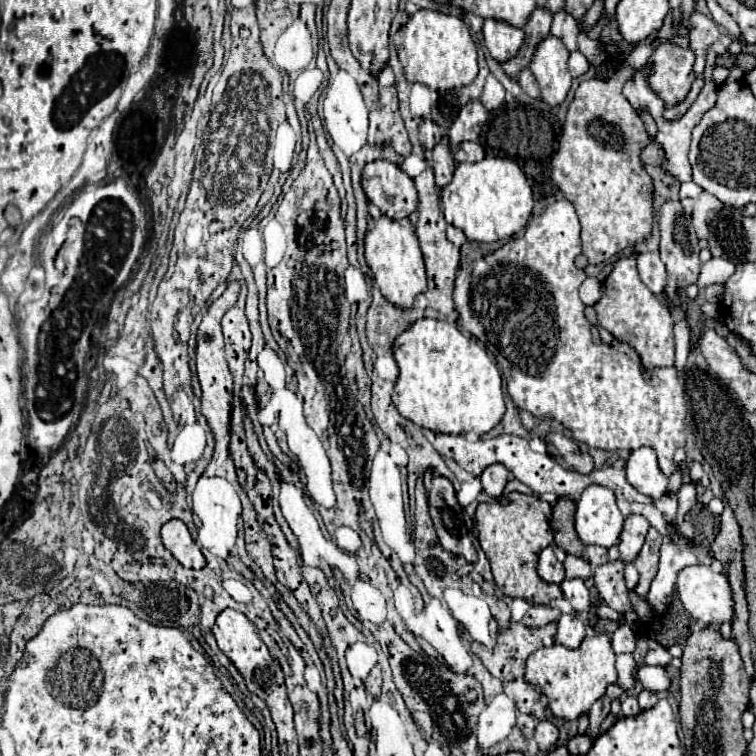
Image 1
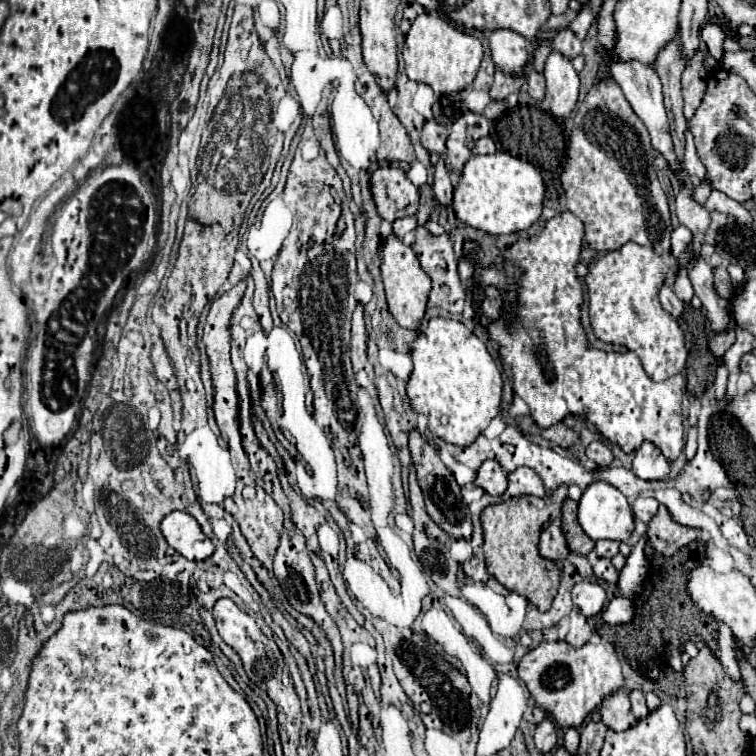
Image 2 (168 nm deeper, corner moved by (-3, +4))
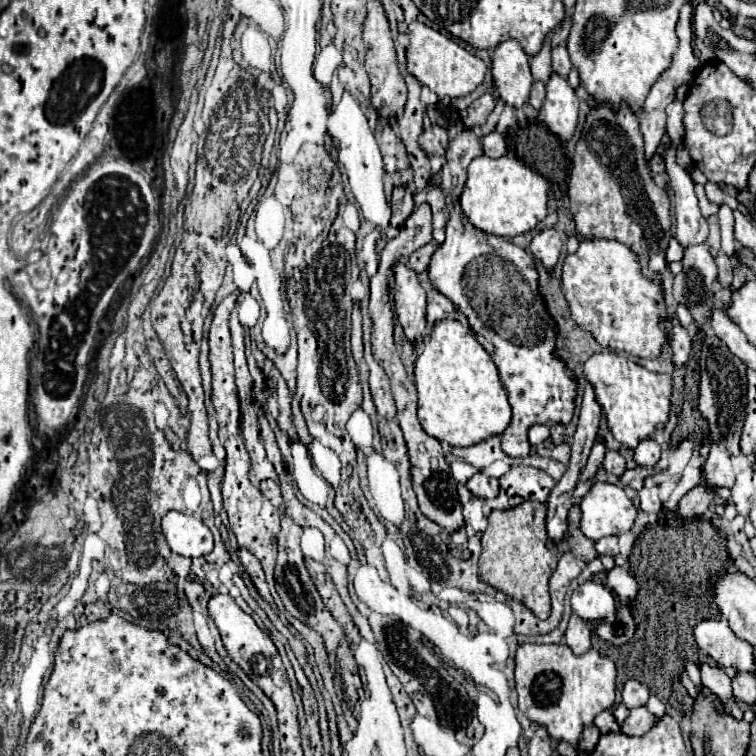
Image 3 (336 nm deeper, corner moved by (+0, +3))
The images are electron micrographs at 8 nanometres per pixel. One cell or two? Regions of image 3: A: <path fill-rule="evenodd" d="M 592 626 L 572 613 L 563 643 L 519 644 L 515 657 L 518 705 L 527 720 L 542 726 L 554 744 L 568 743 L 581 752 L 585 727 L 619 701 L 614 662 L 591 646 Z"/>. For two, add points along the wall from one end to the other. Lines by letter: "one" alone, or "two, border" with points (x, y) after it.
A: two, border (564, 642), (575, 654), (581, 654), (592, 648)

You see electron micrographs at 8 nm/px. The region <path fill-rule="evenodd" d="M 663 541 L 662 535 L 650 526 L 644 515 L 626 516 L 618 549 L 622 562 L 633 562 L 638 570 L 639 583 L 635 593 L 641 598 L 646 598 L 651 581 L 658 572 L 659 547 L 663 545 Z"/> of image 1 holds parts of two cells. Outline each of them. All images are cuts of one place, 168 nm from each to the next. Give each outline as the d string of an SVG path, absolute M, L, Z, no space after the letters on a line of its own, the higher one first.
M630 514L624 520L621 541L618 545L620 558L625 564L633 562L645 543L650 523L644 515Z
M650 527L633 564L638 570L639 583L635 588L635 593L641 598L646 598L652 579L658 572L659 567L659 547L663 545L664 538L654 527Z

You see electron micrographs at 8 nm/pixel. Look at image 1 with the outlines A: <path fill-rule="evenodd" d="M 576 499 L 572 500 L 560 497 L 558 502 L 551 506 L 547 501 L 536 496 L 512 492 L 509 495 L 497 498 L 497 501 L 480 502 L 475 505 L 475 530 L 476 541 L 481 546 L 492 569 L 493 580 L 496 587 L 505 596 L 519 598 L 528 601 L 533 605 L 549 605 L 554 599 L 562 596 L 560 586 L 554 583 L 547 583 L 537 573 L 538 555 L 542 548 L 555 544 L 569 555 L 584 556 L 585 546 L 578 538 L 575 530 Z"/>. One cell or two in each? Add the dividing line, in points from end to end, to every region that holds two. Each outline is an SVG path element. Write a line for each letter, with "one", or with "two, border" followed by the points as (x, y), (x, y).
A: two, border (552, 506), (552, 514), (549, 517), (549, 521), (553, 543)

